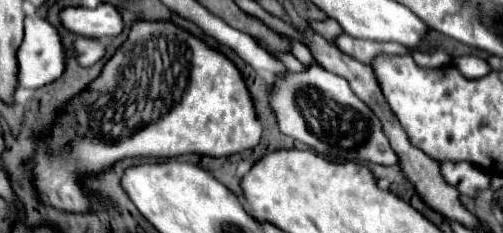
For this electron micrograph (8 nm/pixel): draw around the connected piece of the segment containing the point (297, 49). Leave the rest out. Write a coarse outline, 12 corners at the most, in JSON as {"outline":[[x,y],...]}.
{"outline":[[294,41],[292,55],[304,65],[318,65],[306,45]]}

